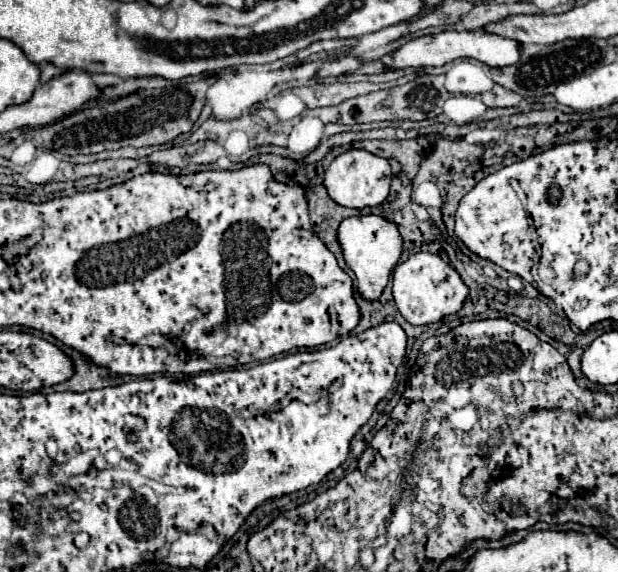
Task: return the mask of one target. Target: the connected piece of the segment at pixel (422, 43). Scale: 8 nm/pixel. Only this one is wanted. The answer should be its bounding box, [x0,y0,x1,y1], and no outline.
[391,30,521,68]

